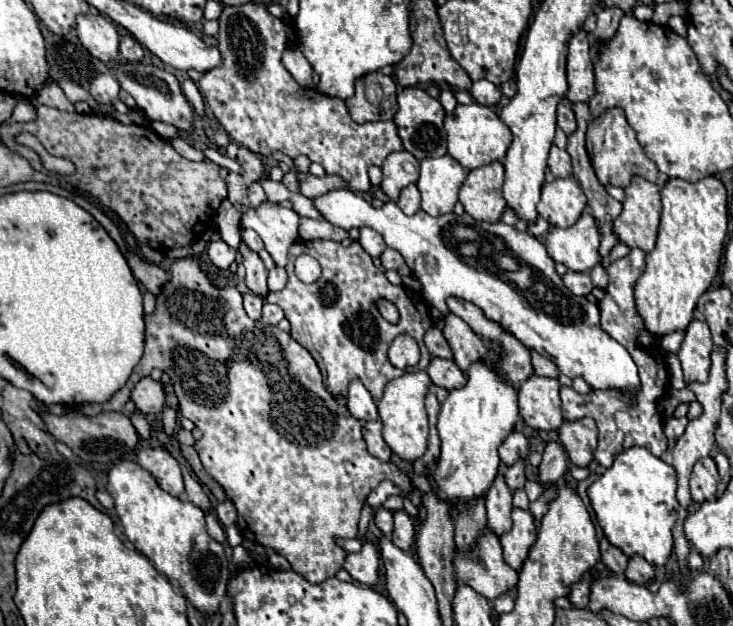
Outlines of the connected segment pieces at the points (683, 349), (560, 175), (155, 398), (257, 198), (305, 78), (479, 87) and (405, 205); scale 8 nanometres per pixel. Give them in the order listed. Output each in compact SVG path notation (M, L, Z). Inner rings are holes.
M692 321L686 329L684 341L678 349L678 359L684 371L686 383L706 381L710 369L710 351L714 343L710 339L710 329L704 321Z
M552 145L550 149L550 157L548 157L548 171L546 171L546 183L554 181L554 179L566 179L572 175L572 167L570 167L570 155L564 149L558 149L556 145Z
M142 377L132 391L132 401L136 403L136 409L140 413L158 415L164 409L166 401L166 391L162 381L156 381L152 377Z
M259 182L252 183L248 188L248 199L252 208L256 208L267 201L266 194Z
M300 49L286 51L286 55L282 57L282 63L286 63L286 69L296 79L298 85L304 88L315 88L314 81L312 81L312 67Z
M480 79L480 81L472 83L470 95L474 97L476 103L480 103L480 105L488 105L488 107L494 107L494 105L500 101L502 91L500 91L500 87L496 87L494 83L490 83L490 81L486 81L486 79Z
M414 183L402 189L400 199L398 199L398 207L400 207L406 215L414 215L414 213L420 209L420 193L418 193L418 187L416 187Z

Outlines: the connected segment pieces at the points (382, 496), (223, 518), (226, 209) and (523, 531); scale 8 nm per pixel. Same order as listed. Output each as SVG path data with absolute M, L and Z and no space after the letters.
M382 481L376 489L370 491L370 495L366 497L366 505L368 505L370 509L378 509L378 507L386 501L386 491L396 491L396 495L402 495L402 497L404 497L404 491L398 489L398 487L394 487L394 483Z
M224 501L218 505L218 519L224 527L232 527L236 523L236 507L232 501Z
M224 199L222 205L218 207L216 213L216 221L218 221L218 233L220 237L236 251L236 263L242 263L242 253L240 253L240 211L234 209L234 205Z
M514 509L512 511L512 529L510 533L500 537L502 543L502 551L504 551L504 561L520 571L522 563L526 561L526 555L530 553L530 547L534 545L536 539L536 525L534 525L534 517L530 515L530 511L524 509Z

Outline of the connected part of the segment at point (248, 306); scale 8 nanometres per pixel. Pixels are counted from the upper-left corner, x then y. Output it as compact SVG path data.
M254 293L244 295L244 309L246 309L246 313L248 313L250 319L260 319L262 303L264 303L264 299L258 297L258 295L254 295Z

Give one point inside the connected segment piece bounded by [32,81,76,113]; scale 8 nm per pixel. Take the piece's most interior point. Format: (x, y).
(52, 95)

